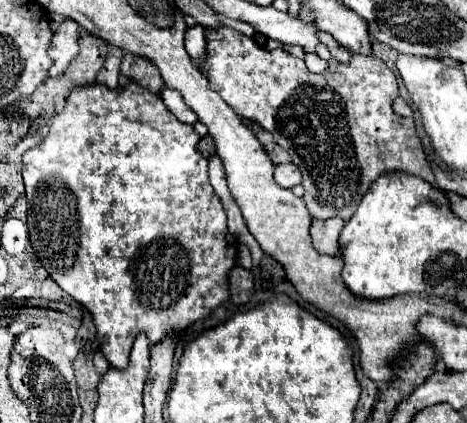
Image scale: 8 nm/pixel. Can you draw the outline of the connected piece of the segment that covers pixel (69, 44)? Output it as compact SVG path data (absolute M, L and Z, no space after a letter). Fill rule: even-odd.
M65 20L57 32L53 34L53 40L49 44L49 56L53 58L53 68L49 70L49 76L55 78L55 76L61 76L65 74L67 66L73 62L73 58L79 54L79 46L77 46L77 40L79 40L79 26L73 22L73 20Z

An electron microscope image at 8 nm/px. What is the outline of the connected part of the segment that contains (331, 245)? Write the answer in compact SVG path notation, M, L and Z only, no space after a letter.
M341 218L313 220L313 224L311 224L313 248L317 248L317 252L321 252L321 254L335 256L337 254L337 240L339 240L341 228L343 228L343 220Z

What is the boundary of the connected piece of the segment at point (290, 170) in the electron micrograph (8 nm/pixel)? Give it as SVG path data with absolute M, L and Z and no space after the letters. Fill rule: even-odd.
M279 164L275 166L275 182L281 188L293 188L301 184L301 172L295 164Z

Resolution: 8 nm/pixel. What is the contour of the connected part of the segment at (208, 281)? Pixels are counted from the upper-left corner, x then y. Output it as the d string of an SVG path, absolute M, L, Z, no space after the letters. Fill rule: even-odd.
M129 82L125 88L109 90L103 84L91 84L83 86L81 90L73 90L69 96L65 108L61 114L57 114L51 120L47 138L25 152L23 156L23 182L27 190L27 202L29 202L29 240L33 246L33 252L37 252L37 258L41 266L49 272L53 282L69 294L75 302L79 302L83 308L89 310L93 316L93 322L97 326L97 340L99 348L105 356L105 360L115 370L125 370L129 352L133 346L133 340L139 332L145 332L149 338L149 344L157 344L163 338L167 338L171 332L179 334L187 330L191 324L195 324L201 318L207 318L209 312L217 306L223 306L231 302L229 292L229 272L235 266L237 260L237 240L227 230L227 218L225 210L213 192L209 178L207 178L207 160L197 152L199 136L193 132L191 124L181 124L163 104L159 94L151 94L139 84Z

